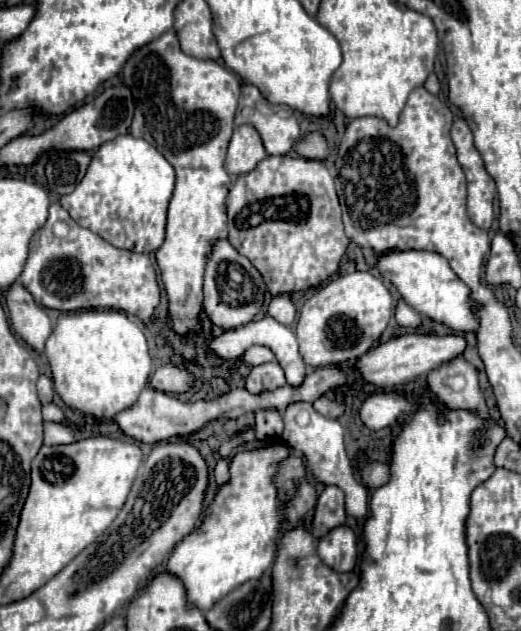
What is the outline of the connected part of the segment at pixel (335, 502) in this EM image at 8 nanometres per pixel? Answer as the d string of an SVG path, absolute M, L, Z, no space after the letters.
M327 485L317 499L317 507L313 513L311 521L313 539L319 541L321 537L325 537L325 533L329 533L329 529L337 529L345 525L345 521L347 521L345 493L335 485Z

